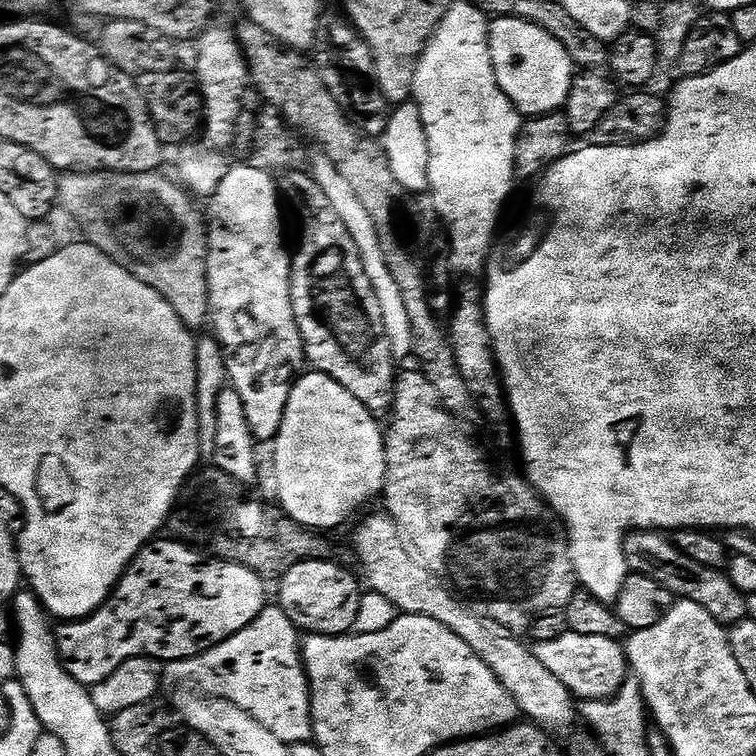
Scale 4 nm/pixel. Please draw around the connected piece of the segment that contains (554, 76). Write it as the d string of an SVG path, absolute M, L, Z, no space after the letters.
M501 16L491 21L488 29L488 45L494 74L498 78L498 86L508 95L514 107L520 111L521 117L544 116L547 112L559 112L567 105L574 65L568 48L558 38L554 38L546 30L522 18Z

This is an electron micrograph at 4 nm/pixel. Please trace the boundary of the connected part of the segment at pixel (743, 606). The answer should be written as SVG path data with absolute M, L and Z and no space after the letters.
M637 530L631 533L624 543L624 556L632 572L654 578L654 582L662 582L673 597L698 602L698 606L710 610L720 624L731 626L748 619L748 597L734 586L734 582L730 582L727 571L701 566L699 562L686 558L663 531Z

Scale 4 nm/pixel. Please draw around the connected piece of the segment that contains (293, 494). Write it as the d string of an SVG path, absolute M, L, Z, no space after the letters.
M308 370L301 375L296 385L292 387L290 402L286 406L286 414L282 418L280 433L276 435L274 441L274 447L276 447L274 459L278 466L278 482L275 487L280 491L278 504L290 519L313 530L332 530L328 528L336 528L339 524L346 523L367 500L372 500L375 496L377 499L383 493L384 484L388 481L388 463L386 462L386 450L384 449L385 433L382 428L376 425L376 420L377 417L369 412L366 406L362 406L362 402L358 402L358 398L354 398L354 394L350 394L337 380L330 378L326 373Z

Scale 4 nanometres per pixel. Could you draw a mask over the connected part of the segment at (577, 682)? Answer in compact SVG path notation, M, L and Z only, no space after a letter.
M570 630L562 634L562 638L554 638L554 642L533 643L531 650L538 662L542 662L542 666L546 666L546 670L581 701L613 699L630 676L626 648L620 640L594 638Z

